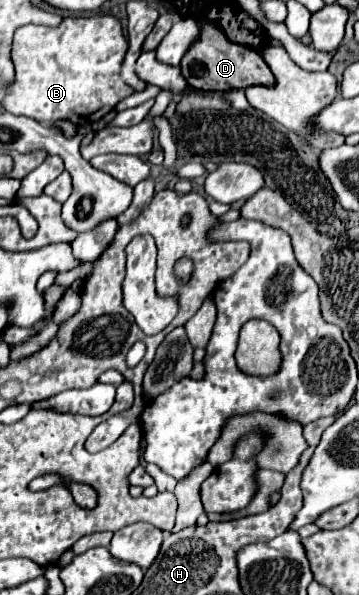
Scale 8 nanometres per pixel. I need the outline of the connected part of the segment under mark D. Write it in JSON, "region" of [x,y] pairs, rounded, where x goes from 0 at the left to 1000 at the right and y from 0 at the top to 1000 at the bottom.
{"region":[[[591,40],[563,44],[557,67],[518,87],[501,111],[524,145],[568,155],[646,155],[685,151],[696,145],[763,145],[763,124],[752,121],[735,97],[713,84],[691,84],[685,77],[641,71],[630,57],[618,57],[618,50]]]}

